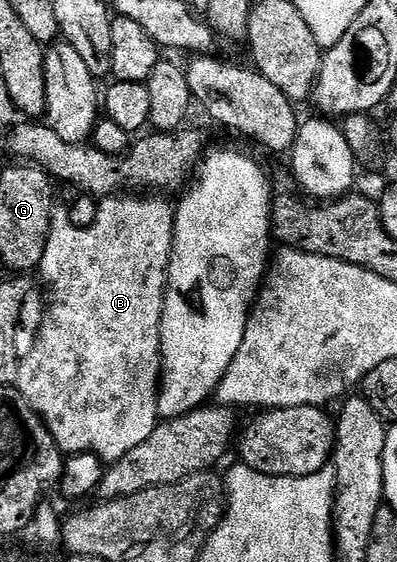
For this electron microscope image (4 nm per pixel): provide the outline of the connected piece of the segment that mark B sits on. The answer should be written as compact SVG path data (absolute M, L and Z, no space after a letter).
M119 194L103 199L98 206L96 222L90 228L72 226L69 205L55 201L50 215L50 233L48 242L44 246L44 258L40 265L42 280L50 287L54 301L50 309L42 316L42 325L38 328L38 337L30 348L30 353L21 357L18 365L16 387L28 406L45 422L52 438L58 443L63 453L91 452L103 462L113 462L124 458L128 450L140 446L148 434L160 423L158 414L158 389L162 378L162 311L166 301L166 270L170 266L170 247L174 241L174 213L173 203L169 204L167 197L162 194Z

